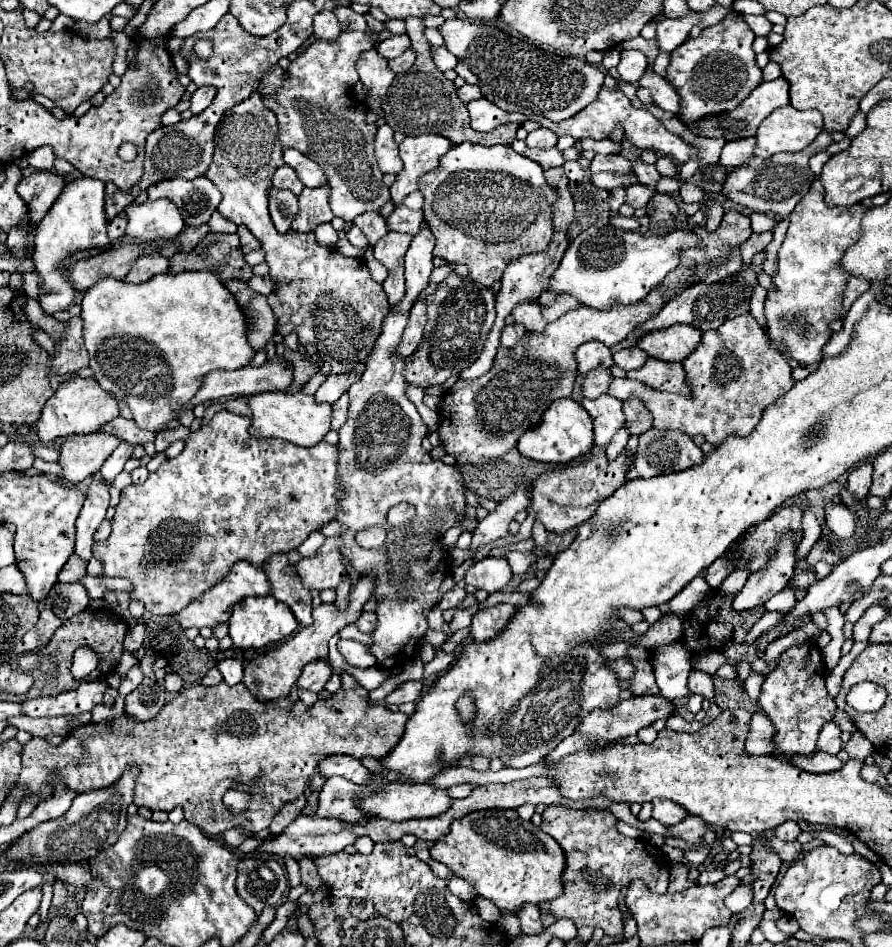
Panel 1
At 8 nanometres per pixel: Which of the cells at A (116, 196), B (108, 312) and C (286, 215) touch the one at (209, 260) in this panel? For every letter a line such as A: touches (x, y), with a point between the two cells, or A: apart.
A: apart
B: touches (198, 270)
C: apart

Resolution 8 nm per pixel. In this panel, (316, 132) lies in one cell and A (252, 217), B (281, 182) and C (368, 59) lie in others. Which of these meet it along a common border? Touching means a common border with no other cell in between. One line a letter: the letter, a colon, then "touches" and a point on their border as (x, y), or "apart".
A: touches (276, 120)
B: apart
C: touches (357, 60)

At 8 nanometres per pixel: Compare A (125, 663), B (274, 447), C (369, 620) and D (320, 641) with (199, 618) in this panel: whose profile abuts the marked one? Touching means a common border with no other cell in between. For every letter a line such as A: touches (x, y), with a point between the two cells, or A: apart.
A: apart
B: touches (220, 579)
C: apart
D: apart

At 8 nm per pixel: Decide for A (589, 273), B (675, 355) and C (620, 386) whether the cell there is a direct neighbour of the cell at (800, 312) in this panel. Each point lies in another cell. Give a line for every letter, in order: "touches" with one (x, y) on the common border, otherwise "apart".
A: apart
B: apart
C: touches (769, 340)

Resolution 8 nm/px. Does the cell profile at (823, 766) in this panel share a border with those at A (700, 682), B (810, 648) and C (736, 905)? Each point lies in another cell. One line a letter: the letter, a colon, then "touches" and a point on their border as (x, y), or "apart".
A: apart
B: touches (802, 754)
C: apart

